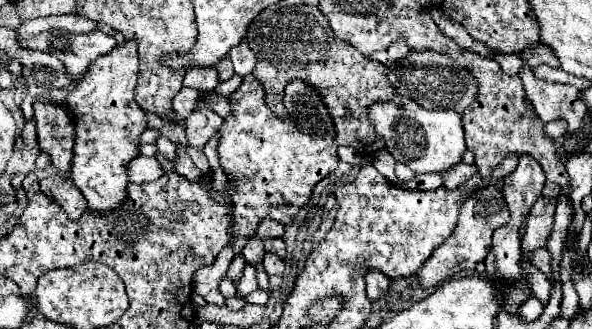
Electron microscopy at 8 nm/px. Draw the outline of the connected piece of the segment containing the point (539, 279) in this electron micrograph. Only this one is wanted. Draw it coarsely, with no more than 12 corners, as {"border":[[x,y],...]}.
{"border":[[526,258],[522,270],[534,274],[534,296],[548,304],[550,282],[548,276],[536,270]]}

